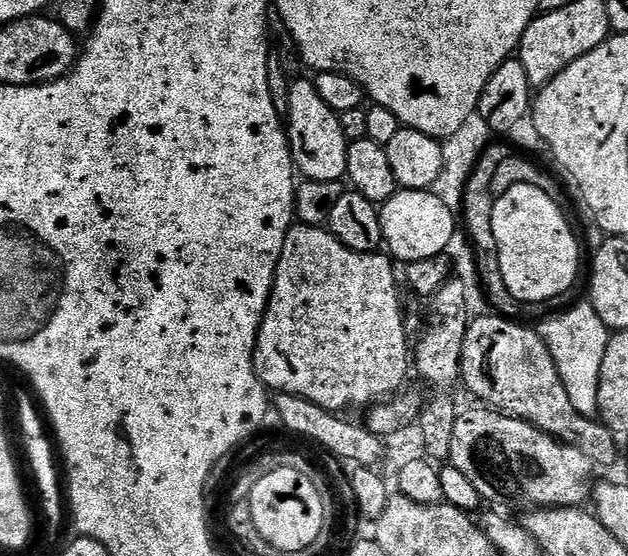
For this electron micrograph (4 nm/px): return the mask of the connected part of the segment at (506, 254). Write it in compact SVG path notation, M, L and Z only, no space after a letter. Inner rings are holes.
M521 184L497 197L492 210L504 284L516 299L533 306L564 295L578 280L578 240L554 199L536 186Z

